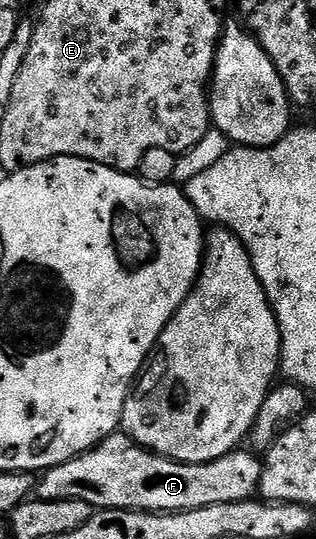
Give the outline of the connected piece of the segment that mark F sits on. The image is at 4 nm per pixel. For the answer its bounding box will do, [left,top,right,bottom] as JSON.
[35,430,262,512]

